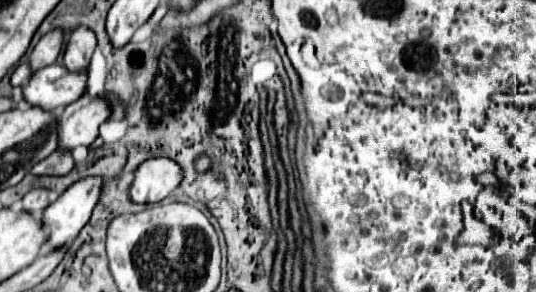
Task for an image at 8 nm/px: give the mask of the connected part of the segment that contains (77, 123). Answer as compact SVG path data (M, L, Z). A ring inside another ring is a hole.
M88 92L76 100L76 104L68 104L60 116L60 148L74 150L84 144L90 146L98 138L98 128L112 114L110 102L100 96L90 96Z

